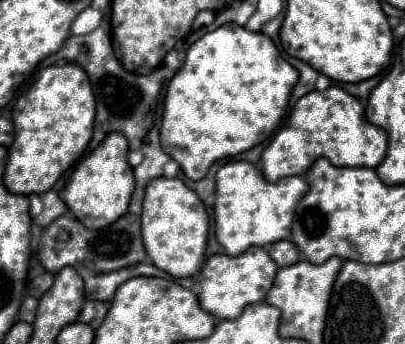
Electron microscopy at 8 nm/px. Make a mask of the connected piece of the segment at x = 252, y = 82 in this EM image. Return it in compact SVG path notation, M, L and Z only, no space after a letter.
M226 23L206 33L188 49L184 65L168 85L160 129L162 149L180 163L188 179L204 179L214 161L244 153L274 133L286 113L288 97L296 81L298 71L282 57L268 35L252 33L236 23Z

